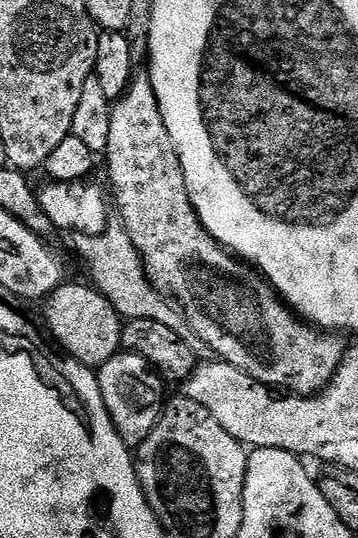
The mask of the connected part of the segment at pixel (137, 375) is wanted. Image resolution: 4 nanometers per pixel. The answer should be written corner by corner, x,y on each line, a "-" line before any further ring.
120,351
108,363
97,366
96,376
100,395
104,399
104,407
124,443
131,451
137,450
139,445
152,435
156,423
162,417
164,408
164,396
162,397
162,385
164,378
158,370
144,359
144,355
136,355

